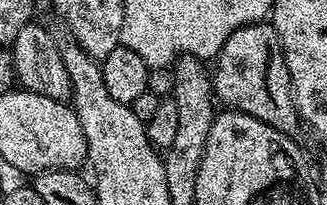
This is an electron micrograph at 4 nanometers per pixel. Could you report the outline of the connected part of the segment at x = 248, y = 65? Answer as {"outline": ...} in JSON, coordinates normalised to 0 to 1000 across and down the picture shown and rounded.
{"outline":[[[826,107],[752,117],[713,146],[667,273],[654,278],[654,312],[651,449],[673,512],[709,546],[761,556],[881,654],[899,649],[902,620],[917,620],[865,229]]]}

